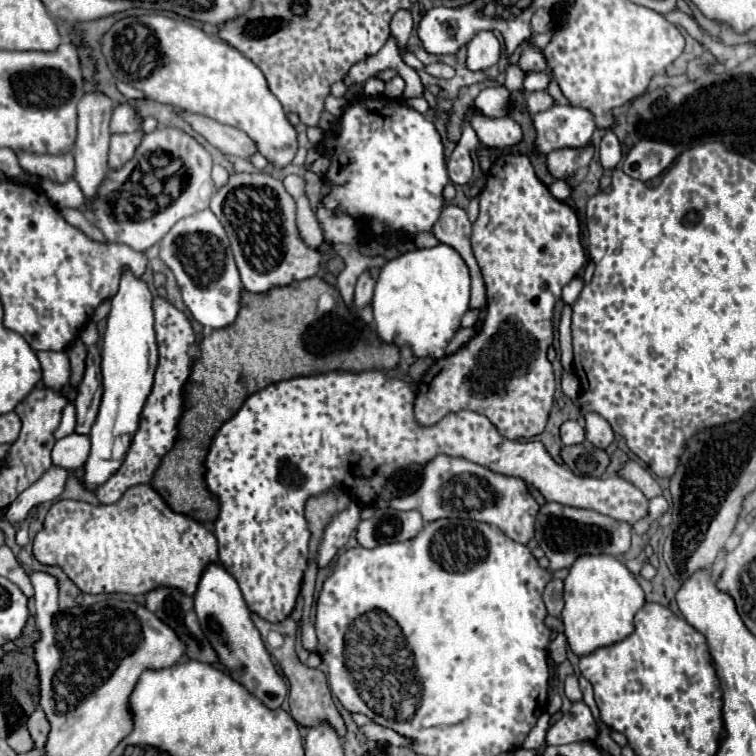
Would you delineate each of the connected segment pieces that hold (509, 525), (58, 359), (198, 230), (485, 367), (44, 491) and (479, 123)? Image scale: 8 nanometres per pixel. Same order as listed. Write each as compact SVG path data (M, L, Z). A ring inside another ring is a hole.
M445 454L435 456L423 466L421 488L417 488L413 494L393 502L373 502L373 506L381 510L419 510L425 522L439 518L471 518L487 522L501 528L501 532L519 544L527 544L533 538L535 514L539 510L539 504L531 498L527 484L521 478L503 476L465 458L451 458Z
M37 352L47 388L61 390L69 382L69 360L65 352Z
M211 210L181 218L161 240L159 258L173 272L185 306L193 318L209 330L229 326L239 312L241 278L233 262L233 252L229 248L227 234Z
M506 153L502 154L495 162L493 166L489 168L487 172L487 180L485 180L485 190L481 192L481 200L479 200L479 218L477 222L473 224L473 236L471 236L471 248L473 248L473 256L477 258L477 264L483 272L483 280L485 280L485 288L491 290L489 292L489 300L487 300L487 316L485 316L485 322L481 326L481 330L469 340L467 346L463 346L461 352L453 354L453 356L443 356L441 360L437 360L429 372L423 376L421 384L419 384L419 392L417 392L417 398L415 398L415 420L419 422L419 426L433 426L437 424L441 418L445 418L447 414L451 412L459 412L459 410L473 410L473 412L479 412L483 416L487 416L493 426L499 430L501 436L509 438L509 440L519 440L519 438L533 438L537 434L541 434L545 430L545 424L547 424L547 418L553 406L553 394L555 394L555 376L553 376L553 368L551 368L551 362L547 360L547 348L551 346L553 342L553 308L555 308L555 302L557 298L561 296L561 290L563 286L573 278L577 276L577 272L581 270L581 266L585 264L585 252L583 252L583 246L581 246L581 240L579 240L579 220L575 216L575 212L565 204L565 202L559 202L557 198L551 196L551 192L539 182L539 178L535 176L535 170L531 166L531 160L527 158L525 154Z
M51 466L35 484L31 484L27 490L23 490L15 498L15 502L7 508L5 518L13 524L19 524L29 516L29 512L35 506L49 502L49 500L57 500L65 490L67 476L69 476L69 472L65 468Z
M467 110L465 120L471 122L473 130L477 132L479 140L485 146L505 148L505 146L517 144L521 140L521 128L509 116L503 116L503 118L485 118L485 116L481 116L475 110Z

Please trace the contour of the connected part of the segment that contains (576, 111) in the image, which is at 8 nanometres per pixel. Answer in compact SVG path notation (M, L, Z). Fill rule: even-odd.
M551 106L549 110L543 110L533 116L533 126L533 148L541 156L547 156L551 150L561 148L585 148L595 132L593 114L585 108L573 106ZM547 130L553 130L557 134L555 142L549 142L545 138Z

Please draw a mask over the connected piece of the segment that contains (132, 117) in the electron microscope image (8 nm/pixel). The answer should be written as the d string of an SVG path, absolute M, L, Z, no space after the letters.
M119 104L113 110L111 118L111 132L135 132L141 130L141 116L129 104Z

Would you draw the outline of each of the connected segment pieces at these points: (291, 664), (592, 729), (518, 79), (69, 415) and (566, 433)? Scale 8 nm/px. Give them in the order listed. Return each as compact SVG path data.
M251 612L251 620L255 622L255 626L257 626L257 630L261 632L261 636L263 636L265 642L267 642L267 632L269 632L269 630L275 630L275 632L279 632L279 634L285 638L285 642L283 642L281 648L273 648L273 646L267 644L267 650L269 650L271 656L279 662L283 674L285 674L287 680L289 680L289 686L291 686L291 688L289 688L291 716L293 716L301 726L315 726L315 724L319 724L321 720L327 720L327 722L337 730L337 734L343 736L343 734L345 734L345 726L343 726L343 720L341 720L341 716L339 716L339 712L337 712L337 708L335 708L335 704L333 704L333 700L331 700L331 692L329 692L325 674L323 674L321 670L307 668L305 664L299 662L299 658L297 658L297 654L295 654L297 624L295 624L291 618L287 618L287 620L279 622L279 624L271 624L271 622L263 620L263 618L259 618L259 614L255 614L255 612Z
M575 702L569 712L565 712L549 728L545 746L559 746L573 742L585 742L597 738L597 722L585 702Z
M507 64L507 72L505 72L505 88L507 88L509 92L521 90L521 86L523 86L523 76L525 76L525 72L523 72L517 64Z
M67 404L65 406L65 410L63 410L63 418L61 418L61 424L59 424L59 428L55 430L55 438L57 440L61 440L61 438L65 438L65 436L69 436L69 434L73 434L75 432L75 406L73 404Z
M567 420L561 426L561 442L565 446L573 446L573 444L581 444L585 440L585 430L579 422L575 420Z

